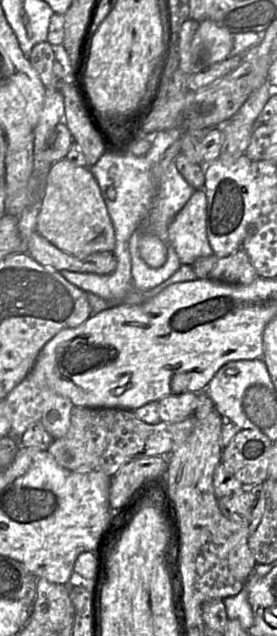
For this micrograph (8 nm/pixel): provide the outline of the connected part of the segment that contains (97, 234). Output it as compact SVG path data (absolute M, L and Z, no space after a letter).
M66 158L53 163L48 172L36 228L51 244L72 255L112 252L115 247L113 224L95 177L88 166L76 166Z

